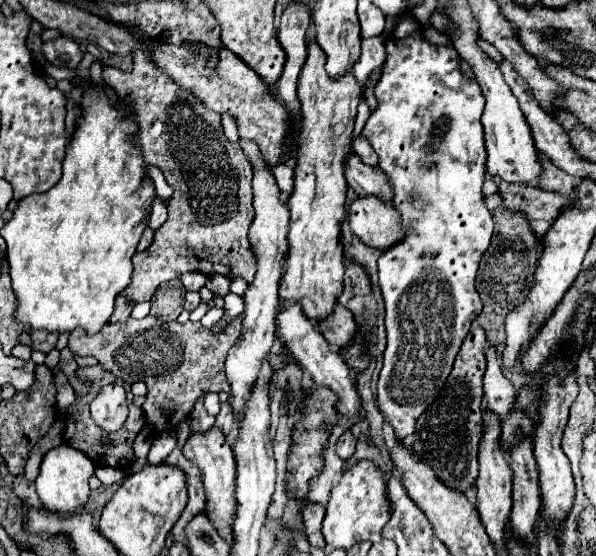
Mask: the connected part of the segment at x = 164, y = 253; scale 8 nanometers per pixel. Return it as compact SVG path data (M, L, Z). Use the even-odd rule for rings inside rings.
M134 52L134 70L122 72L120 68L104 66L104 80L110 84L118 96L124 102L124 108L134 112L134 122L138 126L138 136L136 136L136 146L142 152L144 162L154 164L162 170L166 182L172 186L174 194L166 202L168 208L168 220L156 230L154 242L148 250L136 252L132 258L134 264L134 274L130 286L118 294L114 316L110 322L124 322L130 318L132 308L140 302L146 302L152 298L154 290L158 284L168 282L178 278L178 274L188 272L188 270L198 270L198 272L210 272L210 274L224 274L224 276L242 276L248 282L254 280L256 274L256 256L250 248L248 242L248 228L254 218L254 208L252 208L252 176L254 168L244 150L238 144L232 144L224 136L222 128L222 118L216 112L210 112L208 108L202 106L202 102L172 84L168 76L158 72L152 64L152 60L144 52Z

